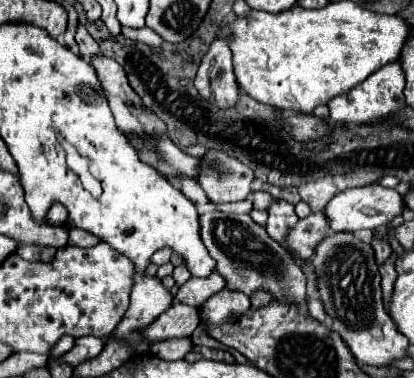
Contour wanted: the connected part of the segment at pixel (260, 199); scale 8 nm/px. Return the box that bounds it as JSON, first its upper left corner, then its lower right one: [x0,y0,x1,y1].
[254,191,278,209]

